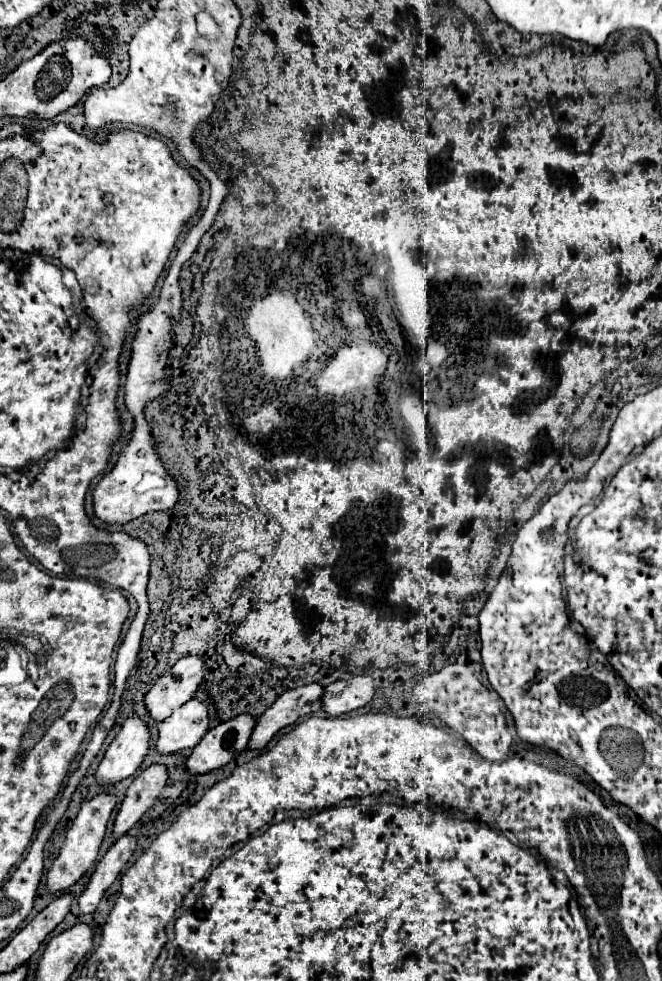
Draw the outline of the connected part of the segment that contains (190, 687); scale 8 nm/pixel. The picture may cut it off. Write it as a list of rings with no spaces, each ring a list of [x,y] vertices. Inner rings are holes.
[[[196,655],[180,659],[168,673],[164,673],[146,693],[146,711],[154,721],[164,721],[176,707],[192,699],[196,687],[202,683],[204,661]]]

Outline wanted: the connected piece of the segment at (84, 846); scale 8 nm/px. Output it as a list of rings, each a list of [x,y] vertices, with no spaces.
[[[100,793],[96,795],[94,799],[86,801],[82,805],[82,809],[78,811],[76,819],[72,821],[68,833],[66,833],[66,839],[64,839],[64,845],[58,853],[58,857],[54,859],[52,867],[48,869],[46,873],[46,889],[48,893],[64,893],[68,887],[72,887],[96,861],[98,857],[98,849],[102,845],[102,839],[104,839],[104,833],[106,833],[106,825],[108,825],[108,819],[112,815],[112,809],[116,807],[116,797],[114,795],[106,795],[106,793]]]

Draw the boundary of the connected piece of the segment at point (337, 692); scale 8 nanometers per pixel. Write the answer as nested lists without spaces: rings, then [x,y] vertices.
[[[354,675],[350,679],[338,679],[324,687],[322,711],[328,715],[344,715],[370,703],[374,695],[374,679],[368,675]]]

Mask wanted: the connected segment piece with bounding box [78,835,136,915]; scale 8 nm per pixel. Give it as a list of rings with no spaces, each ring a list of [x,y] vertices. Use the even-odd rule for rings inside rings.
[[[124,835],[122,839],[118,839],[108,853],[102,857],[102,861],[98,863],[96,871],[92,873],[86,889],[82,891],[82,895],[78,897],[78,915],[88,915],[94,913],[94,909],[98,907],[104,891],[116,881],[118,873],[122,871],[122,867],[128,863],[128,859],[132,857],[136,847],[136,837],[132,835]]]

